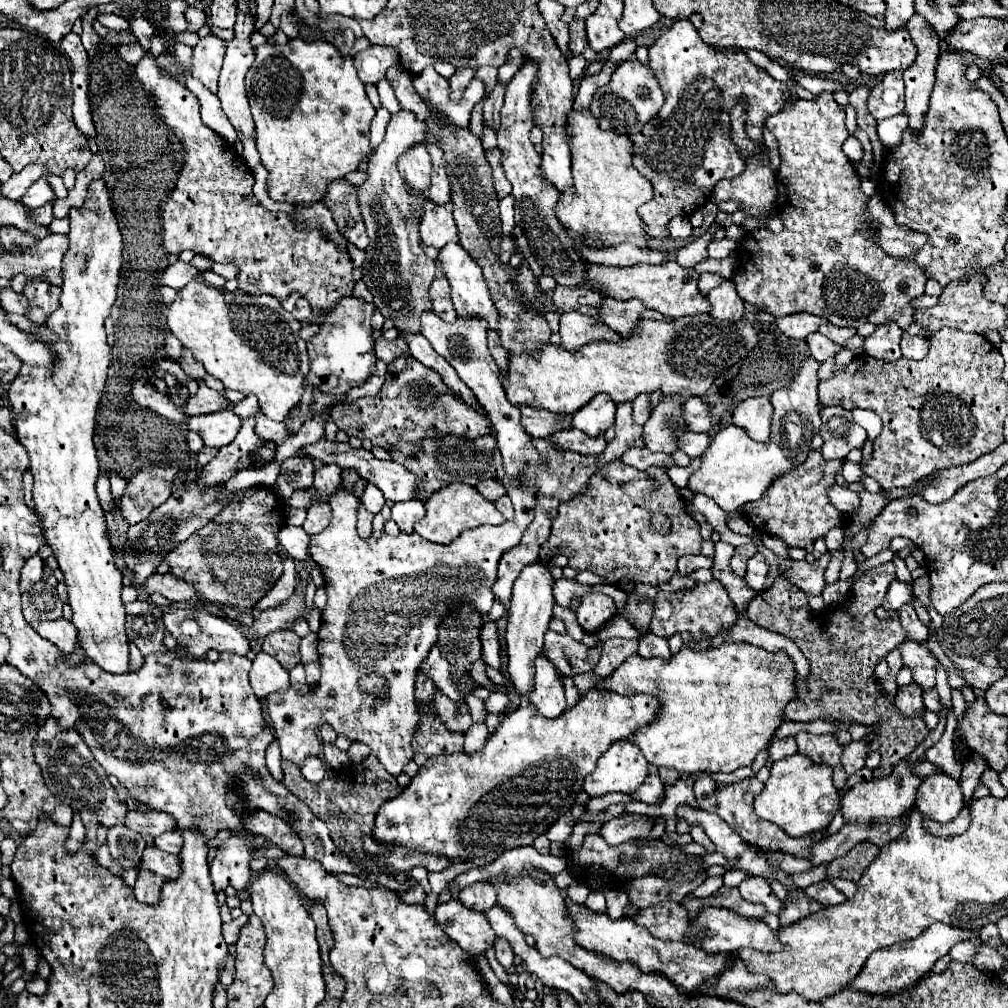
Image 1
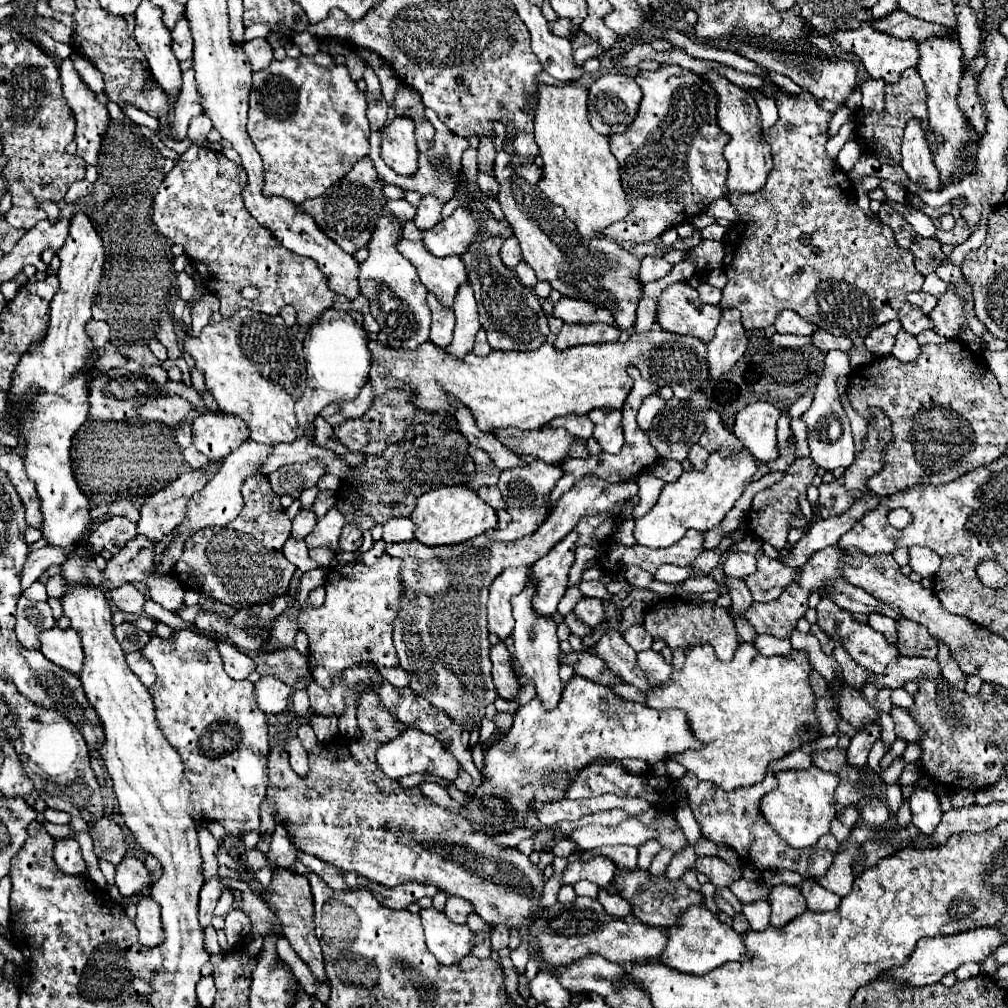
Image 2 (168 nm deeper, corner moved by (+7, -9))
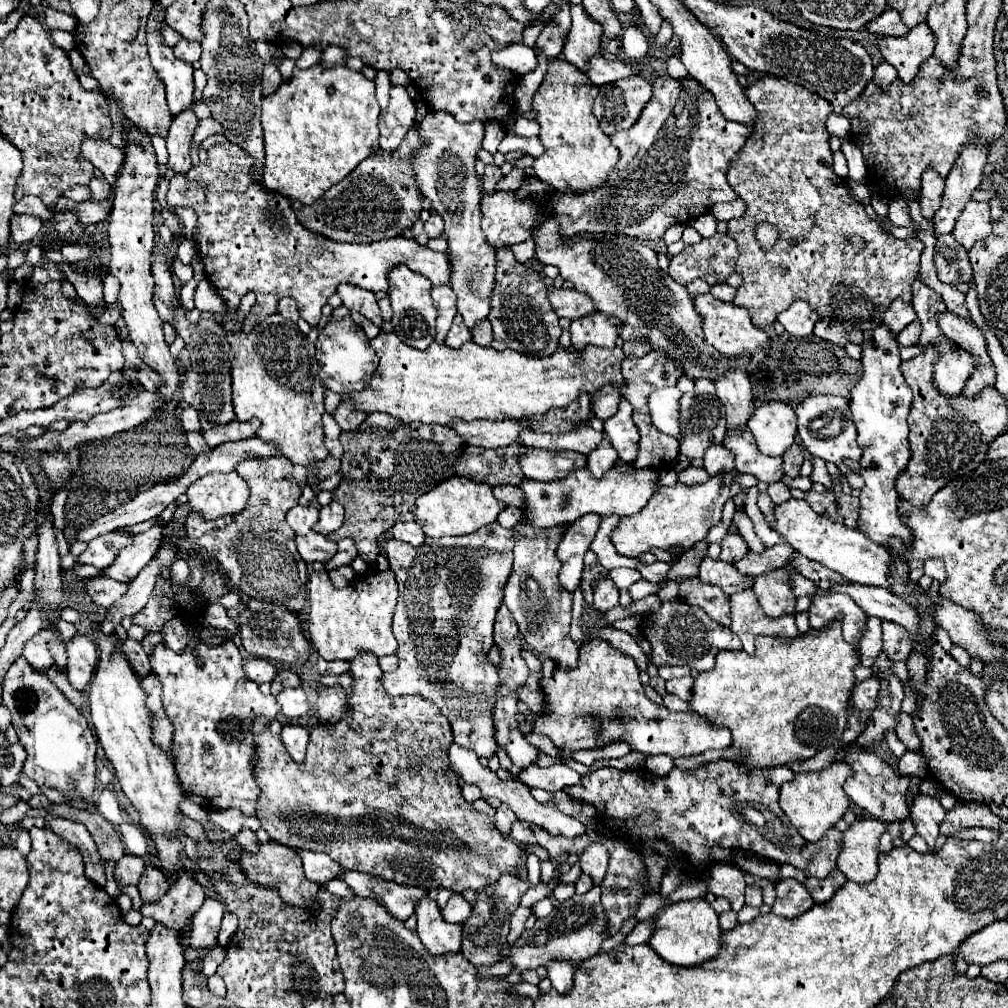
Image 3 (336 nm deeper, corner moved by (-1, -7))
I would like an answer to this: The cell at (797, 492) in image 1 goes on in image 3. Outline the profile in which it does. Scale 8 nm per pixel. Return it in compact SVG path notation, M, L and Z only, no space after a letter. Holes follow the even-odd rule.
M812 457L812 475L810 475L810 481L812 483L822 483L822 485L826 485L826 487L830 487L832 485L832 481L830 481L830 475L828 475L828 471L826 471L826 463L822 461L822 459L818 459L818 457Z

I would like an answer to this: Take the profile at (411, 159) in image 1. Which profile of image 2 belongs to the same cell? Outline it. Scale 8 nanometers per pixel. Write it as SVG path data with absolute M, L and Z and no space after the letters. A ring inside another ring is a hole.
M394 117L390 125L382 129L382 147L380 155L384 163L400 175L416 173L418 147L414 139L414 125L408 117Z

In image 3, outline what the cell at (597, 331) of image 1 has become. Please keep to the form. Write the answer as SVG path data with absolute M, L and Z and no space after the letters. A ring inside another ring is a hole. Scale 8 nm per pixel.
M598 311L596 315L588 315L586 319L572 321L570 333L572 333L572 347L578 351L584 349L586 345L614 347L620 335L620 321L616 317Z

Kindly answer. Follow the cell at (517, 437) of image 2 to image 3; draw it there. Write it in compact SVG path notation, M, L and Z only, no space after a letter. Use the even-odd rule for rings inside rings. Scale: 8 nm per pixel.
M472 421L472 423L452 423L452 429L466 441L466 445L484 447L484 449L500 449L510 447L520 439L520 433L532 431L528 421L508 421L508 423L488 423L488 421Z

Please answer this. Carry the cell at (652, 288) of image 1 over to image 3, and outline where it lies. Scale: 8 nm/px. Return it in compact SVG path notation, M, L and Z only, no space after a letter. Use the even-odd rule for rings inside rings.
M710 293L704 295L696 295L694 297L694 309L696 313L702 317L702 331L704 331L704 339L720 353L724 355L734 355L734 353L754 353L756 347L770 347L770 337L762 331L756 329L750 321L750 315L744 307L736 307L732 303L720 303L718 299L714 299Z

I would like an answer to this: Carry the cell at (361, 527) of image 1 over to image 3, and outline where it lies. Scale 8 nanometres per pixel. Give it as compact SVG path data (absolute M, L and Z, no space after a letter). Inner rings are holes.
M342 539L338 541L338 553L332 557L332 561L326 563L326 569L334 569L334 567L342 567L342 565L350 565L354 561L354 557L358 555L356 551L356 545L354 545L354 539Z

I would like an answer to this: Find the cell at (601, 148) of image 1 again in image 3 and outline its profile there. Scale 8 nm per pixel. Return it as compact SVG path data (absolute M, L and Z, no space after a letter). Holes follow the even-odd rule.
M562 57L548 67L540 91L534 95L532 109L538 113L538 137L546 149L544 155L534 161L534 173L556 191L578 195L600 189L608 183L610 171L620 161L620 151L610 143L610 137L600 129L598 119L592 115L596 95L598 87L588 83L588 79Z

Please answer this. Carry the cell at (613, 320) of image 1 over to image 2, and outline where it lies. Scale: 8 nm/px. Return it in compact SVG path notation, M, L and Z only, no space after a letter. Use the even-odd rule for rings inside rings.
M562 297L554 305L552 315L556 319L562 319L564 323L608 323L608 325L614 325L614 317L612 317L612 313L608 313L608 309L596 307L582 299L570 299L570 297Z

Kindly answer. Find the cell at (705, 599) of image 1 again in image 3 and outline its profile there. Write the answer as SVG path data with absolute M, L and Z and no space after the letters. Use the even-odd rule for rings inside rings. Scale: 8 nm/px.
M682 599L666 601L662 607L654 613L646 613L640 621L640 633L646 637L652 645L650 661L654 665L688 665L692 671L708 671L714 667L716 653L726 651L740 651L740 639L736 633L732 633L730 627L724 627L710 619L700 607L688 605Z

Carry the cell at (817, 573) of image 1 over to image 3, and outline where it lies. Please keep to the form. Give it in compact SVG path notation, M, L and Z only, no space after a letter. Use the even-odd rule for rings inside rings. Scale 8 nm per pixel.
M710 557L702 559L698 577L704 583L720 587L726 595L738 593L742 589L752 589L752 585L754 585L754 577L752 575L744 575L734 565L724 563L724 561L712 561Z

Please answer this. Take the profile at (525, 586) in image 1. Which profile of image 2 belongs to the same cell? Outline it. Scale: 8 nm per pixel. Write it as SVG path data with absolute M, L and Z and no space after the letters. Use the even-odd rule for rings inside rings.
M572 531L564 541L558 541L550 553L534 563L534 573L538 577L538 589L534 597L534 609L542 615L554 615L556 605L568 589L568 573L574 565L578 533Z

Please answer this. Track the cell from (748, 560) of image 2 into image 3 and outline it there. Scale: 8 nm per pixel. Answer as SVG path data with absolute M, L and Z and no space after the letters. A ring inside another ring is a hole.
M726 535L722 539L722 553L720 553L722 561L738 563L748 553L750 553L750 547L748 547L748 543L744 541L742 535Z

